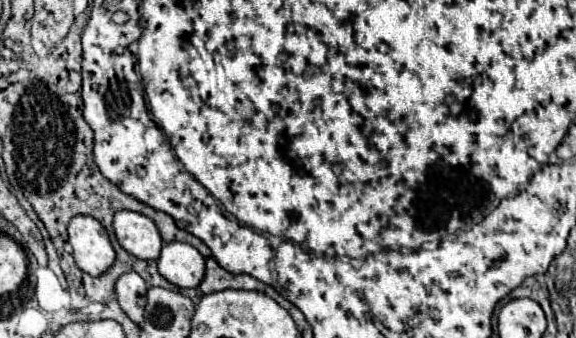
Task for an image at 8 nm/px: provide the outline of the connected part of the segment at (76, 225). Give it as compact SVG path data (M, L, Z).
M77 215L69 221L69 243L79 269L99 277L115 263L115 249L107 229L89 215Z

